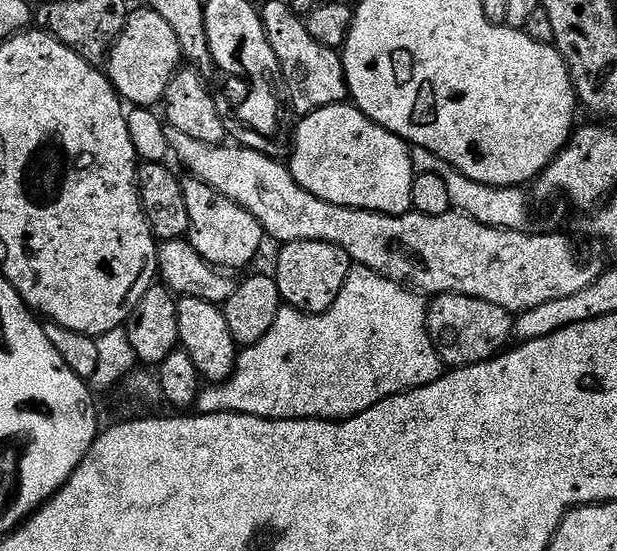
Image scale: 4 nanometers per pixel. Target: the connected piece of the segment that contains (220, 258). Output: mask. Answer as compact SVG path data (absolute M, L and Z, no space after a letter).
M185 178L183 185L184 196L186 197L186 213L190 213L190 229L186 236L188 242L192 243L194 249L198 249L198 253L202 253L205 261L214 268L227 269L229 272L237 273L236 271L242 270L243 267L250 266L255 261L256 254L260 251L260 246L266 243L262 225L256 220L254 213L242 209L242 205L222 197L222 193L210 189L210 185L206 185L197 179Z

